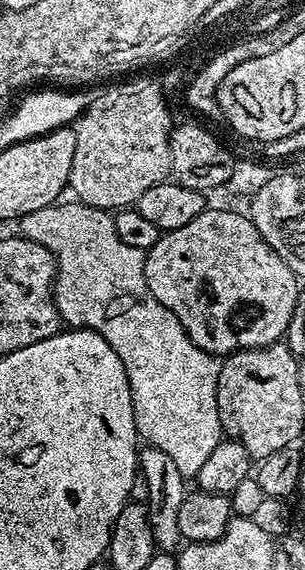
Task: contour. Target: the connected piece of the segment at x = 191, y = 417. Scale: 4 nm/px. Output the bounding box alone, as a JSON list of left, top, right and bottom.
[21,200,225,480]

